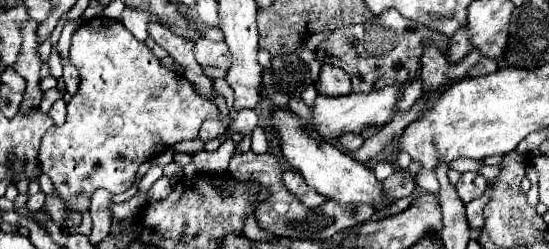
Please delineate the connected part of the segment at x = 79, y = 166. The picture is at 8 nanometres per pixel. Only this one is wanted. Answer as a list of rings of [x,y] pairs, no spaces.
[[[107,17],[85,21],[73,35],[69,59],[81,73],[79,91],[67,103],[67,121],[61,127],[51,127],[39,147],[41,171],[51,177],[57,193],[65,201],[77,193],[91,195],[99,187],[109,189],[109,193],[123,193],[133,185],[135,173],[143,161],[183,139],[197,139],[205,119],[219,119],[225,125],[233,121],[229,115],[221,117],[215,103],[199,95],[191,81],[163,67],[151,49],[137,41],[121,21]]]

